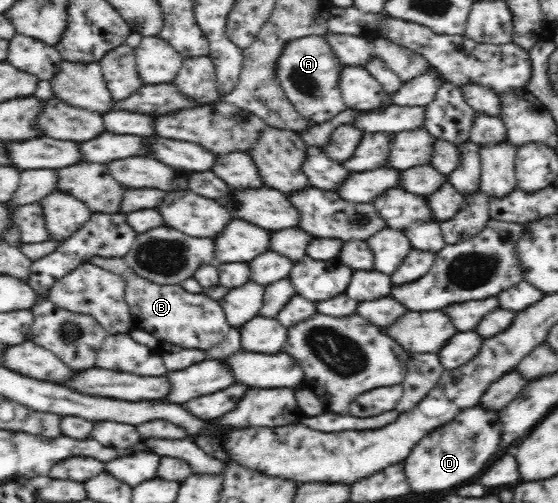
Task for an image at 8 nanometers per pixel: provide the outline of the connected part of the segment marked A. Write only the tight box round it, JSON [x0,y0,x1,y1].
[277,35,347,124]

